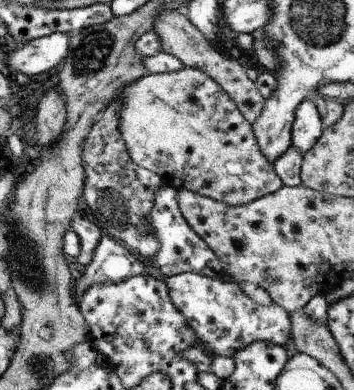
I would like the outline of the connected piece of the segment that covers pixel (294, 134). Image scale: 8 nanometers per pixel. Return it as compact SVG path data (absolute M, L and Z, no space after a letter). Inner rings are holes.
M304 100L294 111L291 131L292 146L298 149L298 153L302 153L302 155L308 153L322 135L323 129L324 125L318 109L314 105L314 100Z

